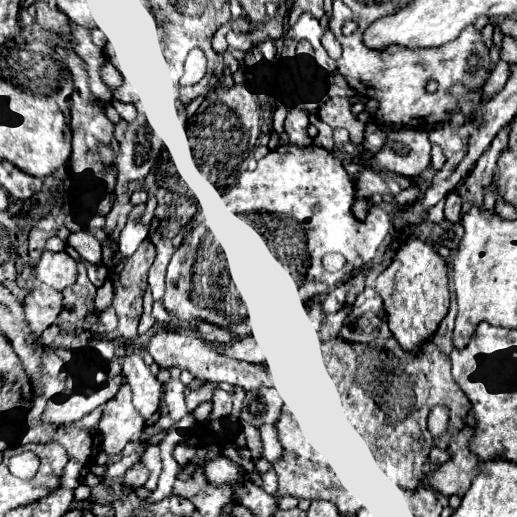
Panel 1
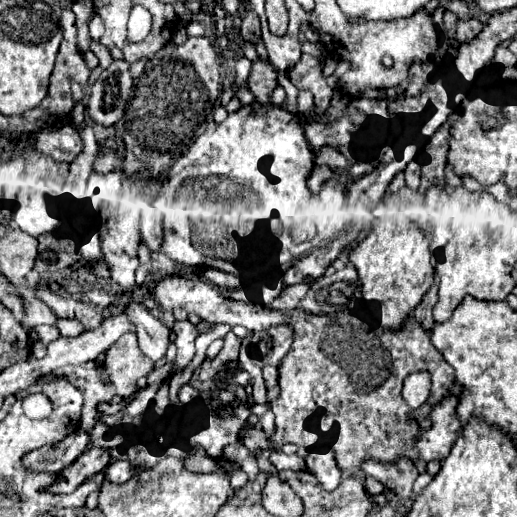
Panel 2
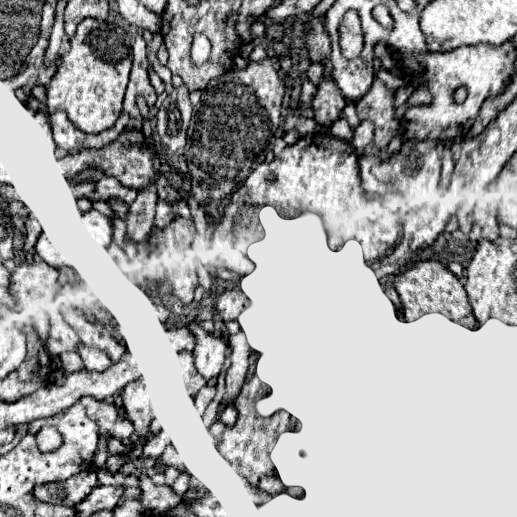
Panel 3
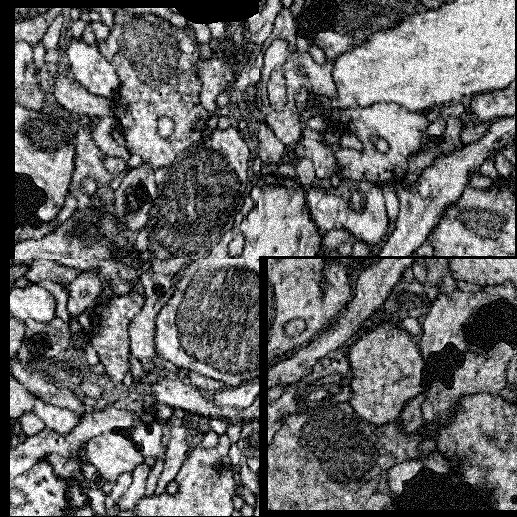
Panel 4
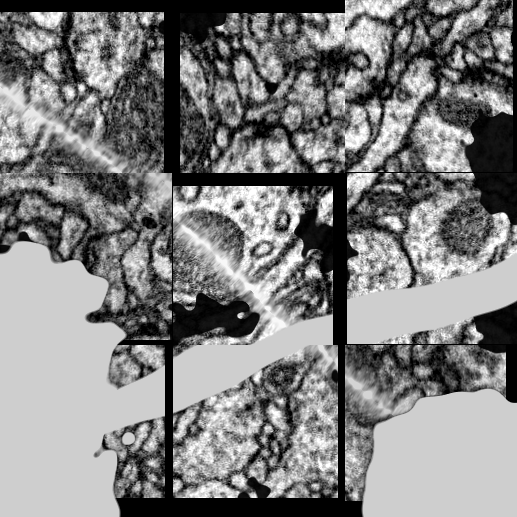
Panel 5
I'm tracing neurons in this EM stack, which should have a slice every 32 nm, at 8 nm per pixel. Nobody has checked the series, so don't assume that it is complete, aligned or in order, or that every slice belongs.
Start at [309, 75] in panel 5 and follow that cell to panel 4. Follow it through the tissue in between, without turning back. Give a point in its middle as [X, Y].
[313, 147]

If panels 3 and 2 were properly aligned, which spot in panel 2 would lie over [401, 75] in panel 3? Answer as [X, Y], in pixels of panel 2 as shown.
[325, 49]

